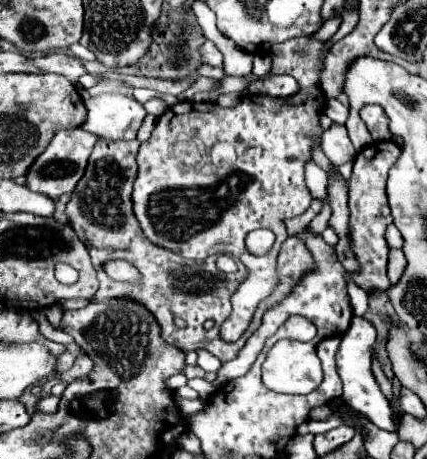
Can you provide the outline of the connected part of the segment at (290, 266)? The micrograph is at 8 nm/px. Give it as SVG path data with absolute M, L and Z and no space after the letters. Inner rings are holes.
M287 238L277 256L277 270L281 282L275 294L279 294L283 300L293 290L295 282L299 282L299 276L307 274L307 270L313 268L315 262L311 262L311 252L307 250L307 246L303 246L303 240Z

